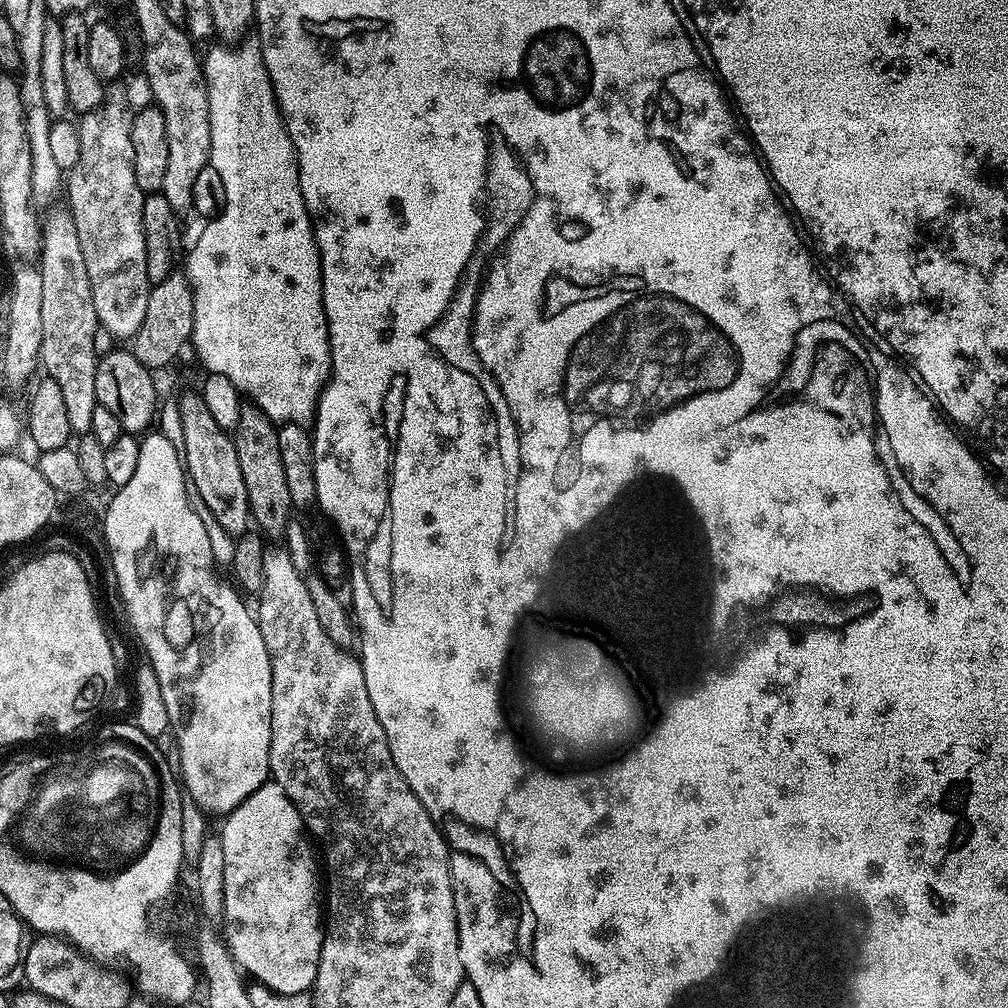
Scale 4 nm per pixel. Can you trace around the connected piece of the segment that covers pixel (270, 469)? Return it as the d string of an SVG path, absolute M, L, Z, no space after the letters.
M248 402L241 407L234 439L238 450L238 466L242 470L242 479L246 481L251 519L265 537L280 538L285 535L287 524L293 519L294 505L290 498L290 489L286 487L286 473L282 470L282 452L278 450L276 429L277 425L261 408Z

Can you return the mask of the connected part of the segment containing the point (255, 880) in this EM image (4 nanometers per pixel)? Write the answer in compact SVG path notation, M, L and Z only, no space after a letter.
M275 782L258 786L258 790L254 790L254 794L246 797L234 811L227 813L223 820L224 829L219 829L218 835L222 842L222 858L225 859L224 873L222 874L222 886L224 887L224 909L222 911L224 928L222 927L222 939L224 945L230 950L230 954L241 973L247 974L249 977L252 975L251 979L255 983L265 984L271 992L277 992L280 996L293 996L294 994L308 992L318 974L320 947L324 941L324 930L322 927L322 872L318 867L317 853L315 856L312 853L311 846L308 845L309 837L306 835L304 820L296 808L296 804L290 802L286 790L282 790L282 786L278 786Z

